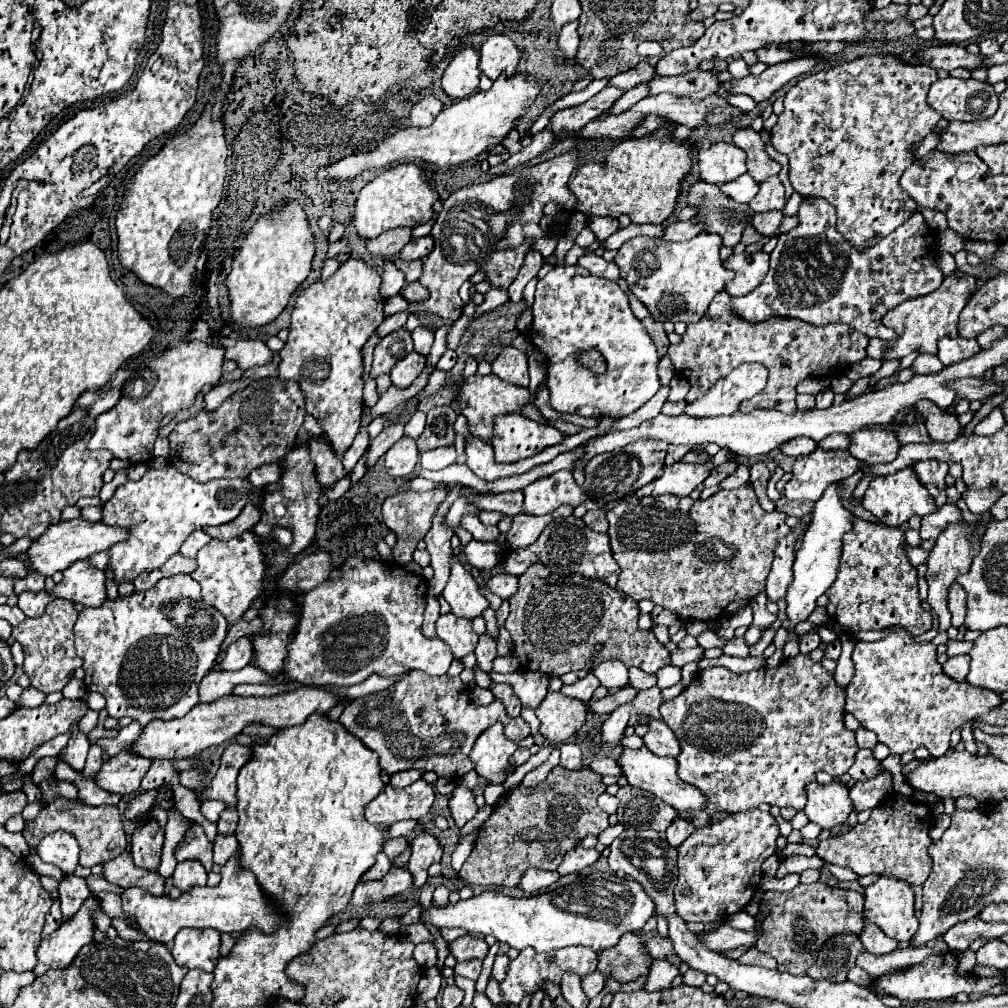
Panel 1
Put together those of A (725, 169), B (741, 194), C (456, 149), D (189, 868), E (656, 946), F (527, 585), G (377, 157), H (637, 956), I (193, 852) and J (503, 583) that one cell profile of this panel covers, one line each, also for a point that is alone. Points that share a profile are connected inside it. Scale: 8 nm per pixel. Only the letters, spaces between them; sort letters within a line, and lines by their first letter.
A
B
C G
D
E
F
H
I
J

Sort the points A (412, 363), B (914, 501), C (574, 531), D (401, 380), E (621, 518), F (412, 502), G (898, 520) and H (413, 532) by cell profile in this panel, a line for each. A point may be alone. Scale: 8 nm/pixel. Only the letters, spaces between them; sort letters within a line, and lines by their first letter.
A D
B G
C
E
F H

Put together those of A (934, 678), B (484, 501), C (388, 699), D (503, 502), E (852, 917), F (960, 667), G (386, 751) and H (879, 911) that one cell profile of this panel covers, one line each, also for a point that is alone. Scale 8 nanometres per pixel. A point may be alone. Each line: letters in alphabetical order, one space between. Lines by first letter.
A
B D
C G
E
F
H

